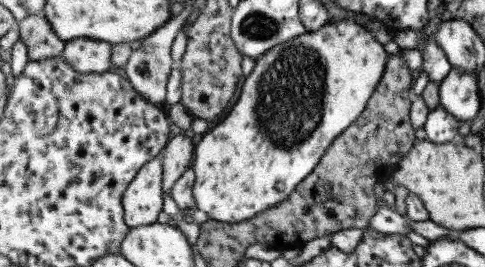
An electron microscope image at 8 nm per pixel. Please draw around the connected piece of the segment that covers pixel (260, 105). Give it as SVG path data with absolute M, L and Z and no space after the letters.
M334 20L317 31L309 31L297 38L282 42L269 50L267 54L263 54L261 58L258 58L255 70L244 80L239 98L227 118L219 126L215 126L197 144L197 158L194 158L193 162L195 164L192 164L192 168L197 172L194 192L199 210L206 212L211 220L237 224L237 222L251 220L259 213L265 213L279 205L280 202L287 200L297 186L305 181L313 173L313 170L316 170L316 167L320 165L321 160L324 158L325 153L328 152L328 148L333 145L333 142L340 138L341 134L344 134L344 131L348 130L368 109L373 93L376 92L377 86L388 68L390 56L389 51L385 50L385 45L381 44L365 26L351 20Z

